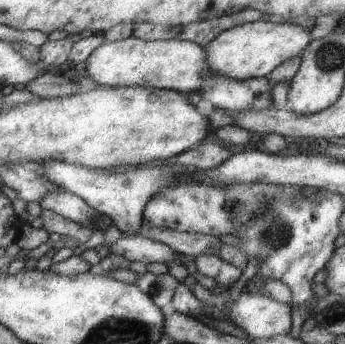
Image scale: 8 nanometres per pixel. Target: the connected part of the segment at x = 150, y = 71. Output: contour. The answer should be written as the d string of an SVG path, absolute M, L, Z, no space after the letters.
M134 36L114 42L106 41L90 54L82 69L85 75L91 76L104 86L145 86L188 94L198 92L216 108L223 108L227 112L264 110L272 107L272 82L268 77L236 80L220 76L210 70L205 47L192 41L144 41Z

